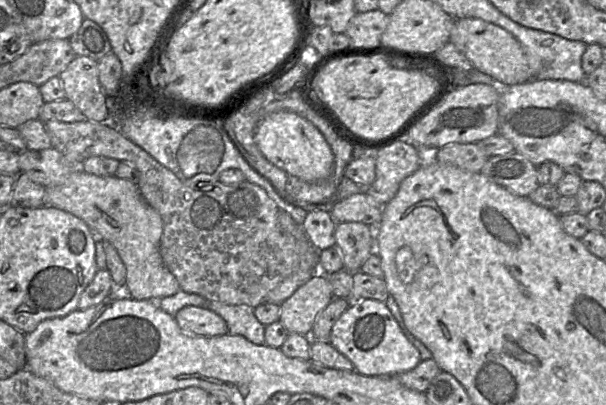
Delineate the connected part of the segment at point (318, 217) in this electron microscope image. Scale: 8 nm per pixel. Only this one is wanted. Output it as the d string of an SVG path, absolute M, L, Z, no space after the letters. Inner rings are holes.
M310 210L301 226L311 244L321 251L335 245L336 224L329 210Z

